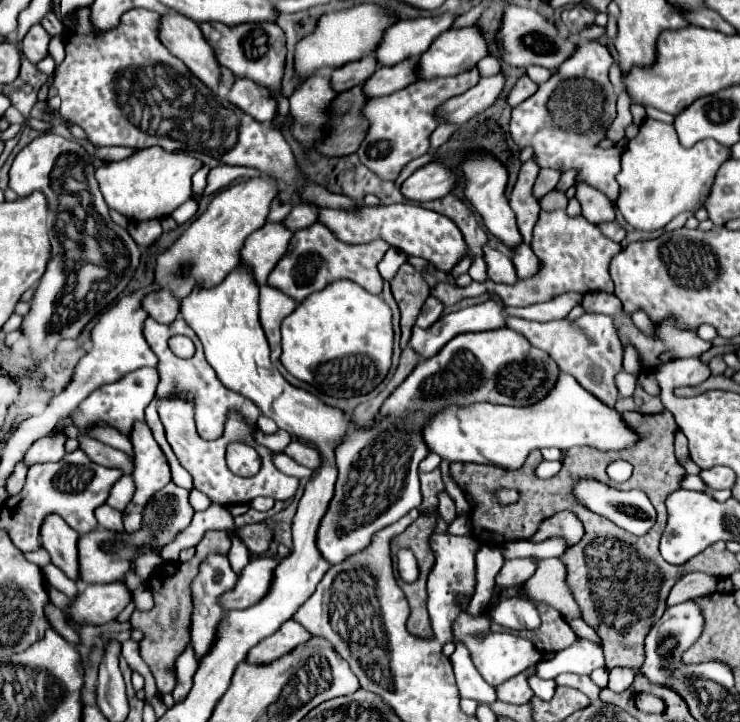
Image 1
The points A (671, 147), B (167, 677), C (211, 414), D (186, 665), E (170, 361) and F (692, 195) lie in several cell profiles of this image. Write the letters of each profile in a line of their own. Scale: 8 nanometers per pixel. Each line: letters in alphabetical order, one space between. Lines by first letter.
A F
B
C E
D

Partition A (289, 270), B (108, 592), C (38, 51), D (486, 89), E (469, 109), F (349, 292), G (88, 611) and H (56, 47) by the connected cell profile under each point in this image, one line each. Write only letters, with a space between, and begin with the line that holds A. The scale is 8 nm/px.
A
B G
C
D E
F
H

